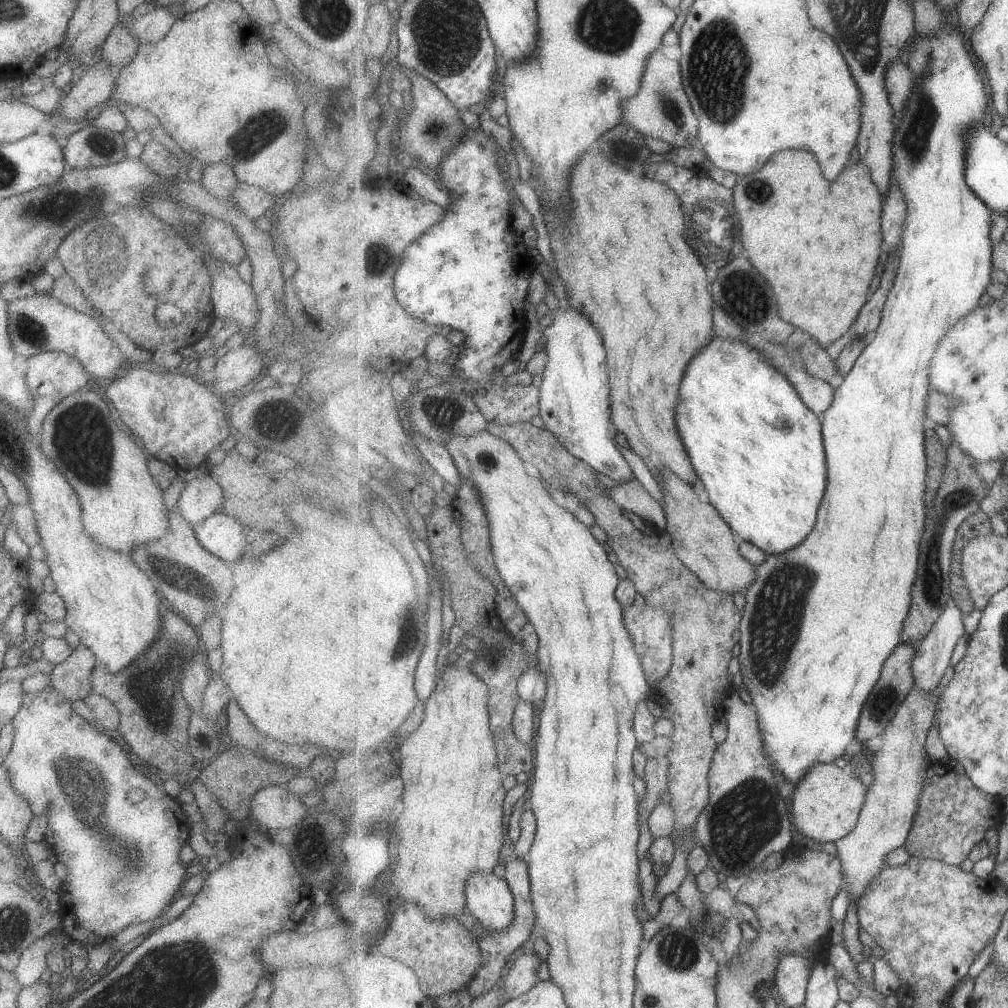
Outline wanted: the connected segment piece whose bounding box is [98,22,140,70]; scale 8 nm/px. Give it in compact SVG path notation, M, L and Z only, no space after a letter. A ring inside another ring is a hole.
M119 22L109 30L107 38L99 49L101 62L107 62L113 69L118 70L121 66L127 66L135 56L139 46L139 40L129 34Z

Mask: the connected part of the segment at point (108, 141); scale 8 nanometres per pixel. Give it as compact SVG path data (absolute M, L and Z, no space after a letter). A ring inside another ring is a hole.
M86 124L82 130L67 137L67 143L62 147L63 162L67 168L88 168L115 164L126 158L125 141L120 133L109 131Z

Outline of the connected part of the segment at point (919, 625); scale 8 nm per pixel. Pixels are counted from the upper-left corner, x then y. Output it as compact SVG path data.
M957 442L950 444L943 482L930 506L927 506L925 540L921 542L921 576L913 586L912 606L909 608L909 616L905 618L905 628L900 639L902 644L911 644L913 648L919 649L927 634L933 630L933 624L943 614L947 602L951 602L951 552L953 552L956 530L969 516L980 510L981 503L989 498L987 494L989 488L983 482L983 478L977 474L974 464L976 464L975 458L963 452Z

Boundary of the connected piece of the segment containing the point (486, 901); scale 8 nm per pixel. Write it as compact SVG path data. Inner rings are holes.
M477 872L467 880L467 909L488 932L511 930L517 918L512 888L504 878Z

